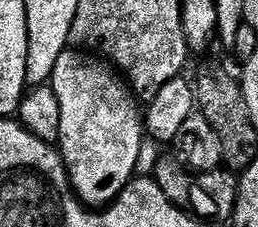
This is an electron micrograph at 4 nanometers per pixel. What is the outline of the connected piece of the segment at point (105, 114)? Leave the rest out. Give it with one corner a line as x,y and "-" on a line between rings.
78,49
60,53
52,86
56,101
60,101
60,133
56,147
70,174
71,188
79,203
87,208
105,209
136,175
136,161
144,138
144,119
140,107
138,111
139,104
131,88
101,58

